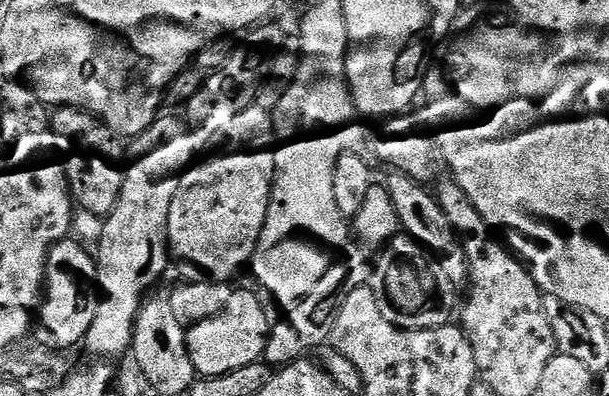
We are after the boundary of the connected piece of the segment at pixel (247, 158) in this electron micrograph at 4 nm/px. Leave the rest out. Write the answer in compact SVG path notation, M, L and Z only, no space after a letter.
M255 103L243 115L235 115L227 137L233 141L245 141L246 149L233 149L230 153L217 153L206 161L198 160L196 164L181 174L175 199L171 199L169 216L169 248L172 256L177 257L185 266L182 278L205 278L211 282L232 282L232 277L254 260L257 244L264 234L267 211L273 200L273 172L275 171L274 150L265 149L275 141L275 121L270 110L261 109Z

